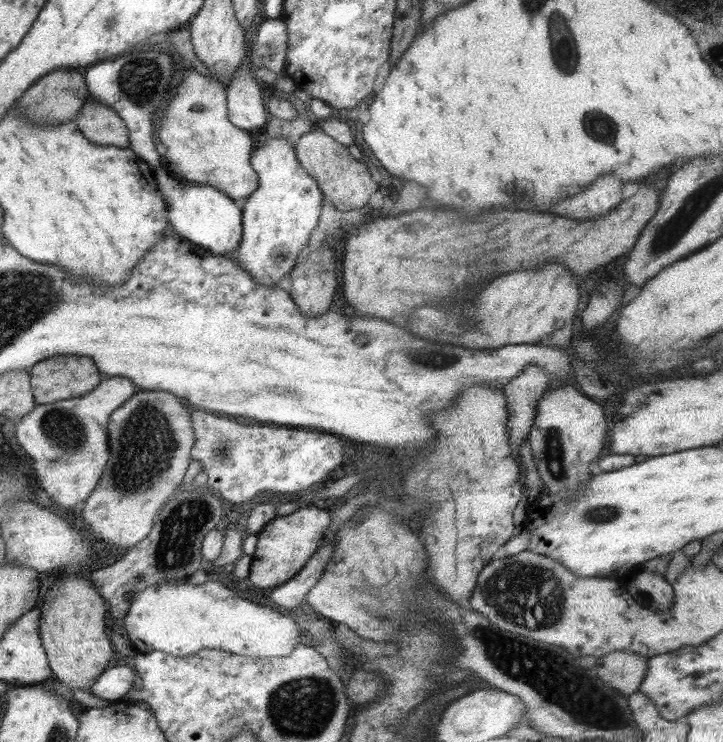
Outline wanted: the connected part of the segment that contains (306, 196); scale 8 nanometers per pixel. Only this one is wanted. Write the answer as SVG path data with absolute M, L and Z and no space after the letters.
M275 136L273 139L267 138L265 144L252 151L250 166L255 171L257 186L252 194L249 194L249 198L240 204L242 233L231 260L234 260L253 282L261 286L272 286L290 273L300 253L308 248L309 235L317 226L324 200L316 182L299 165L294 149L291 149L287 139Z

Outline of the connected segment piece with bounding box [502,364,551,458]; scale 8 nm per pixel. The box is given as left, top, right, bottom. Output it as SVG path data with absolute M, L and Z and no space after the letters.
M528 364L519 376L512 378L502 386L507 403L507 444L512 458L519 454L519 445L526 440L534 423L538 400L549 387L548 374L536 364Z

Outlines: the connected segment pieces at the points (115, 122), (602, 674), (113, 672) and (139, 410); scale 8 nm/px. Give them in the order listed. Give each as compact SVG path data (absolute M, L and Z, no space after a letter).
M92 96L84 102L74 120L77 130L91 145L128 149L126 126L117 113L97 102Z
M627 650L613 651L598 658L595 667L602 685L609 685L627 697L645 679L648 658Z
M127 664L107 667L91 686L90 694L109 702L123 701L138 680L137 670Z
M161 391L135 392L122 406L111 414L107 425L109 436L109 460L103 467L99 482L86 498L81 518L98 537L111 544L111 550L127 550L143 540L151 530L152 520L162 504L177 491L177 487L187 470L194 432L190 415L181 406L178 398Z

